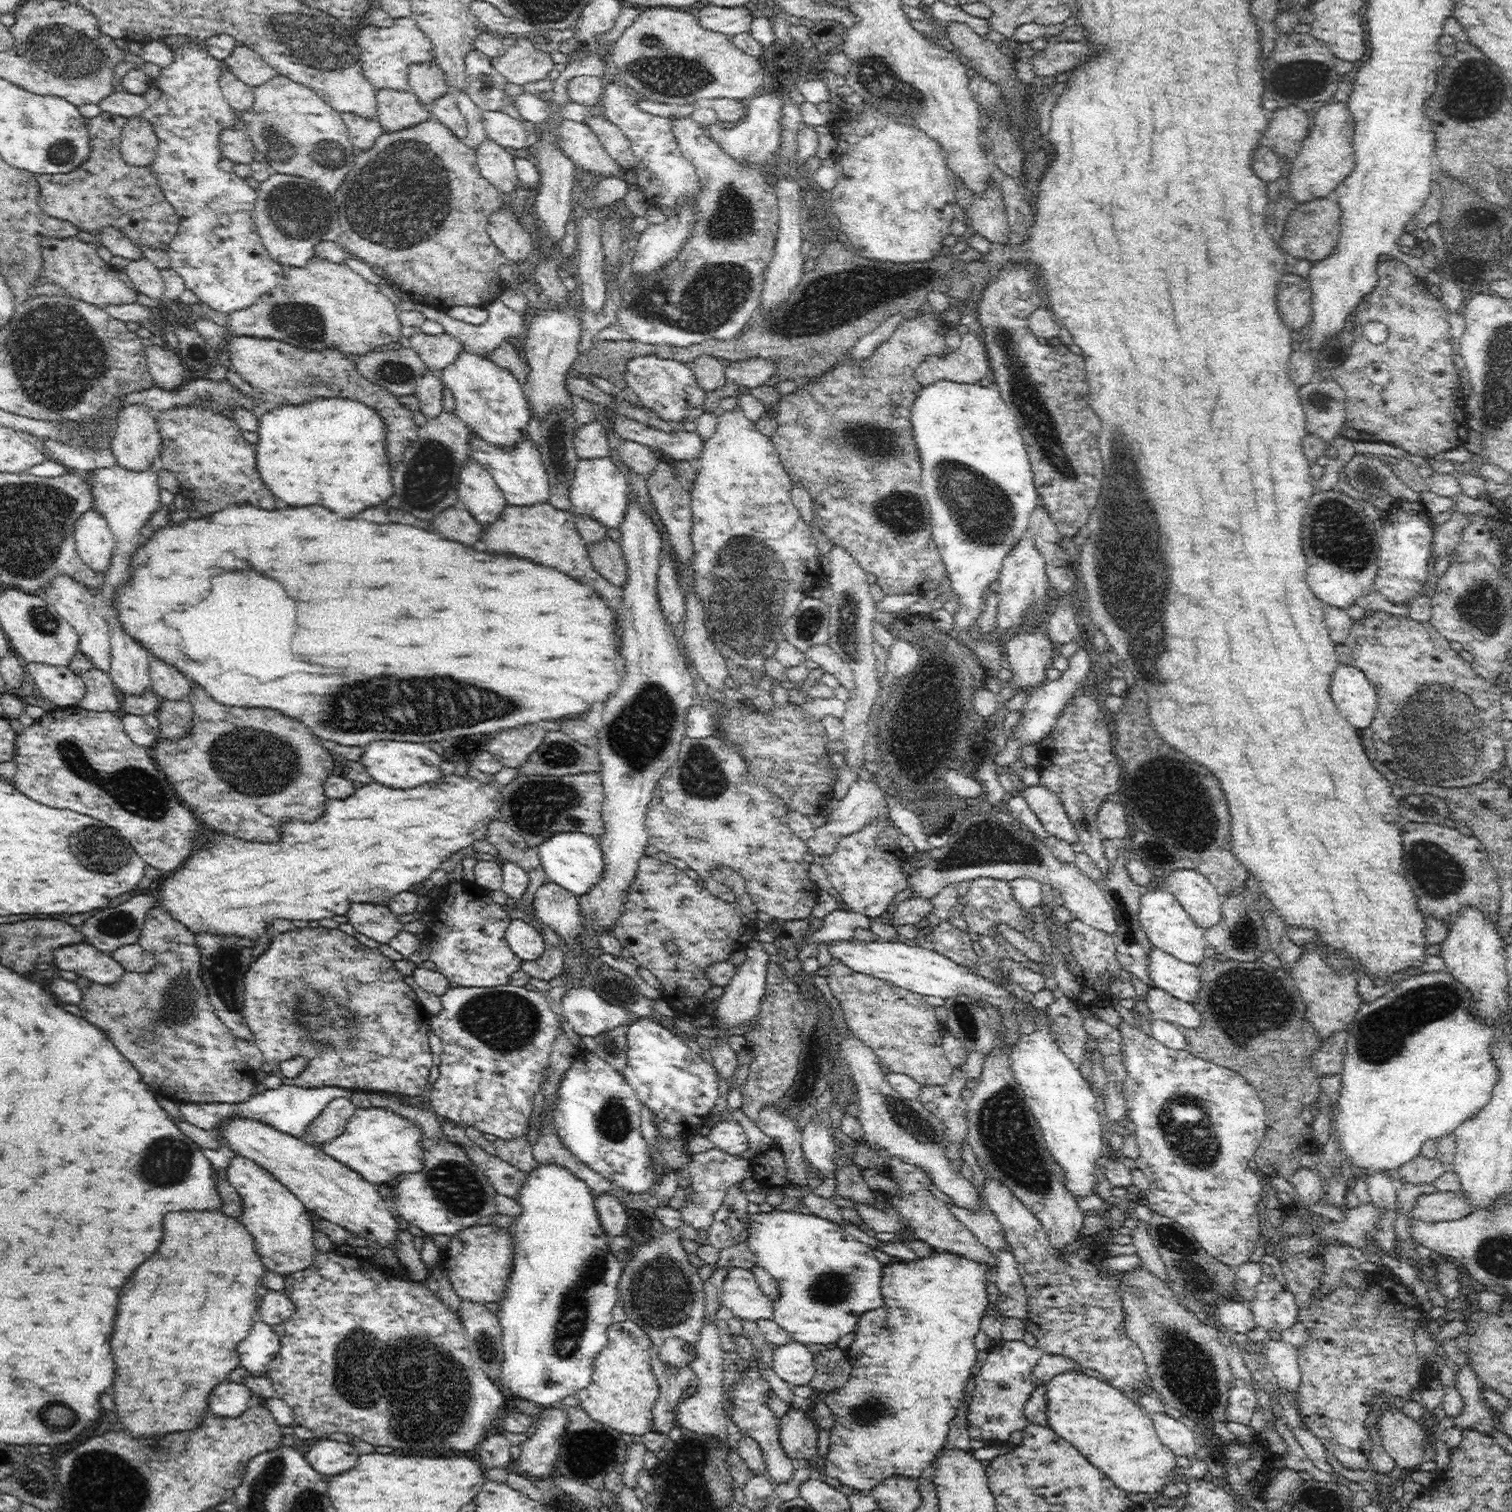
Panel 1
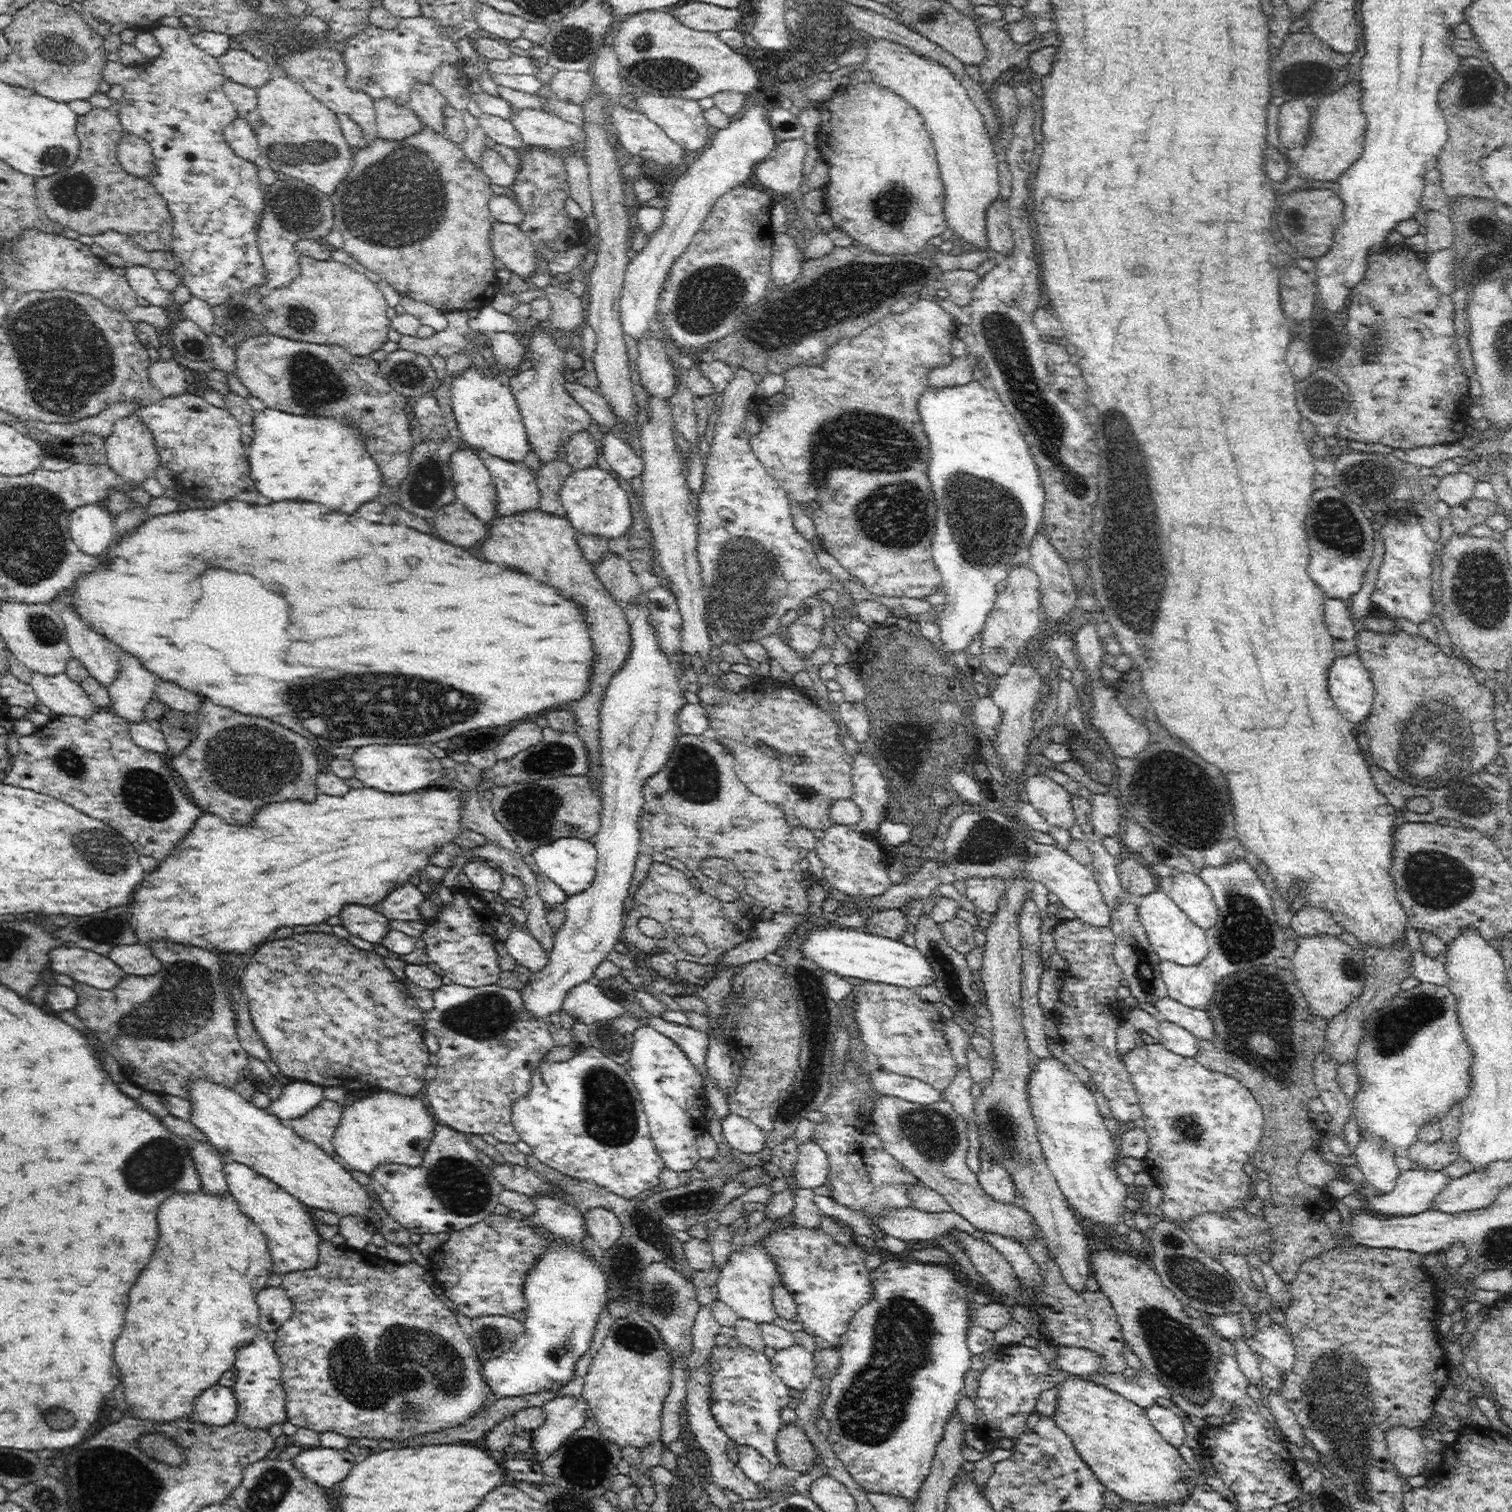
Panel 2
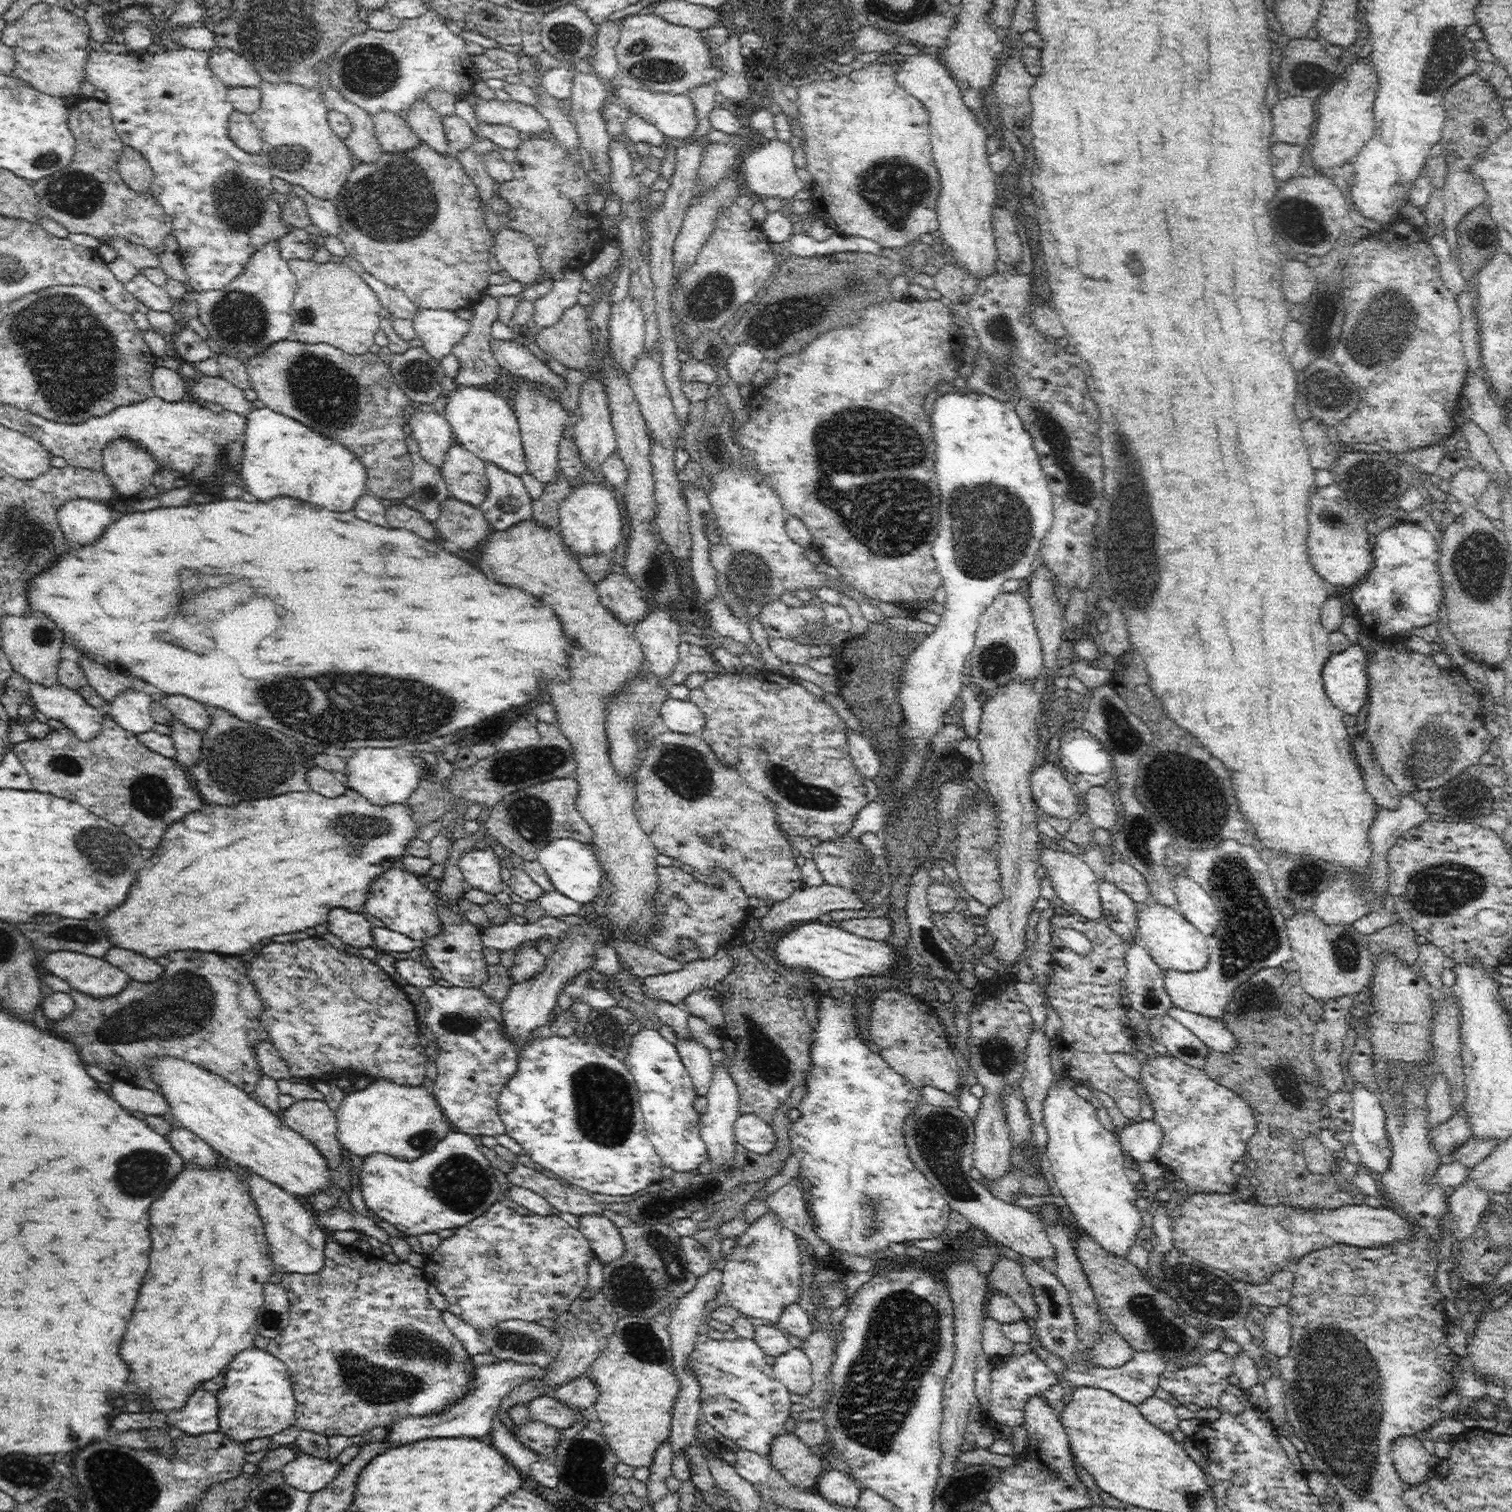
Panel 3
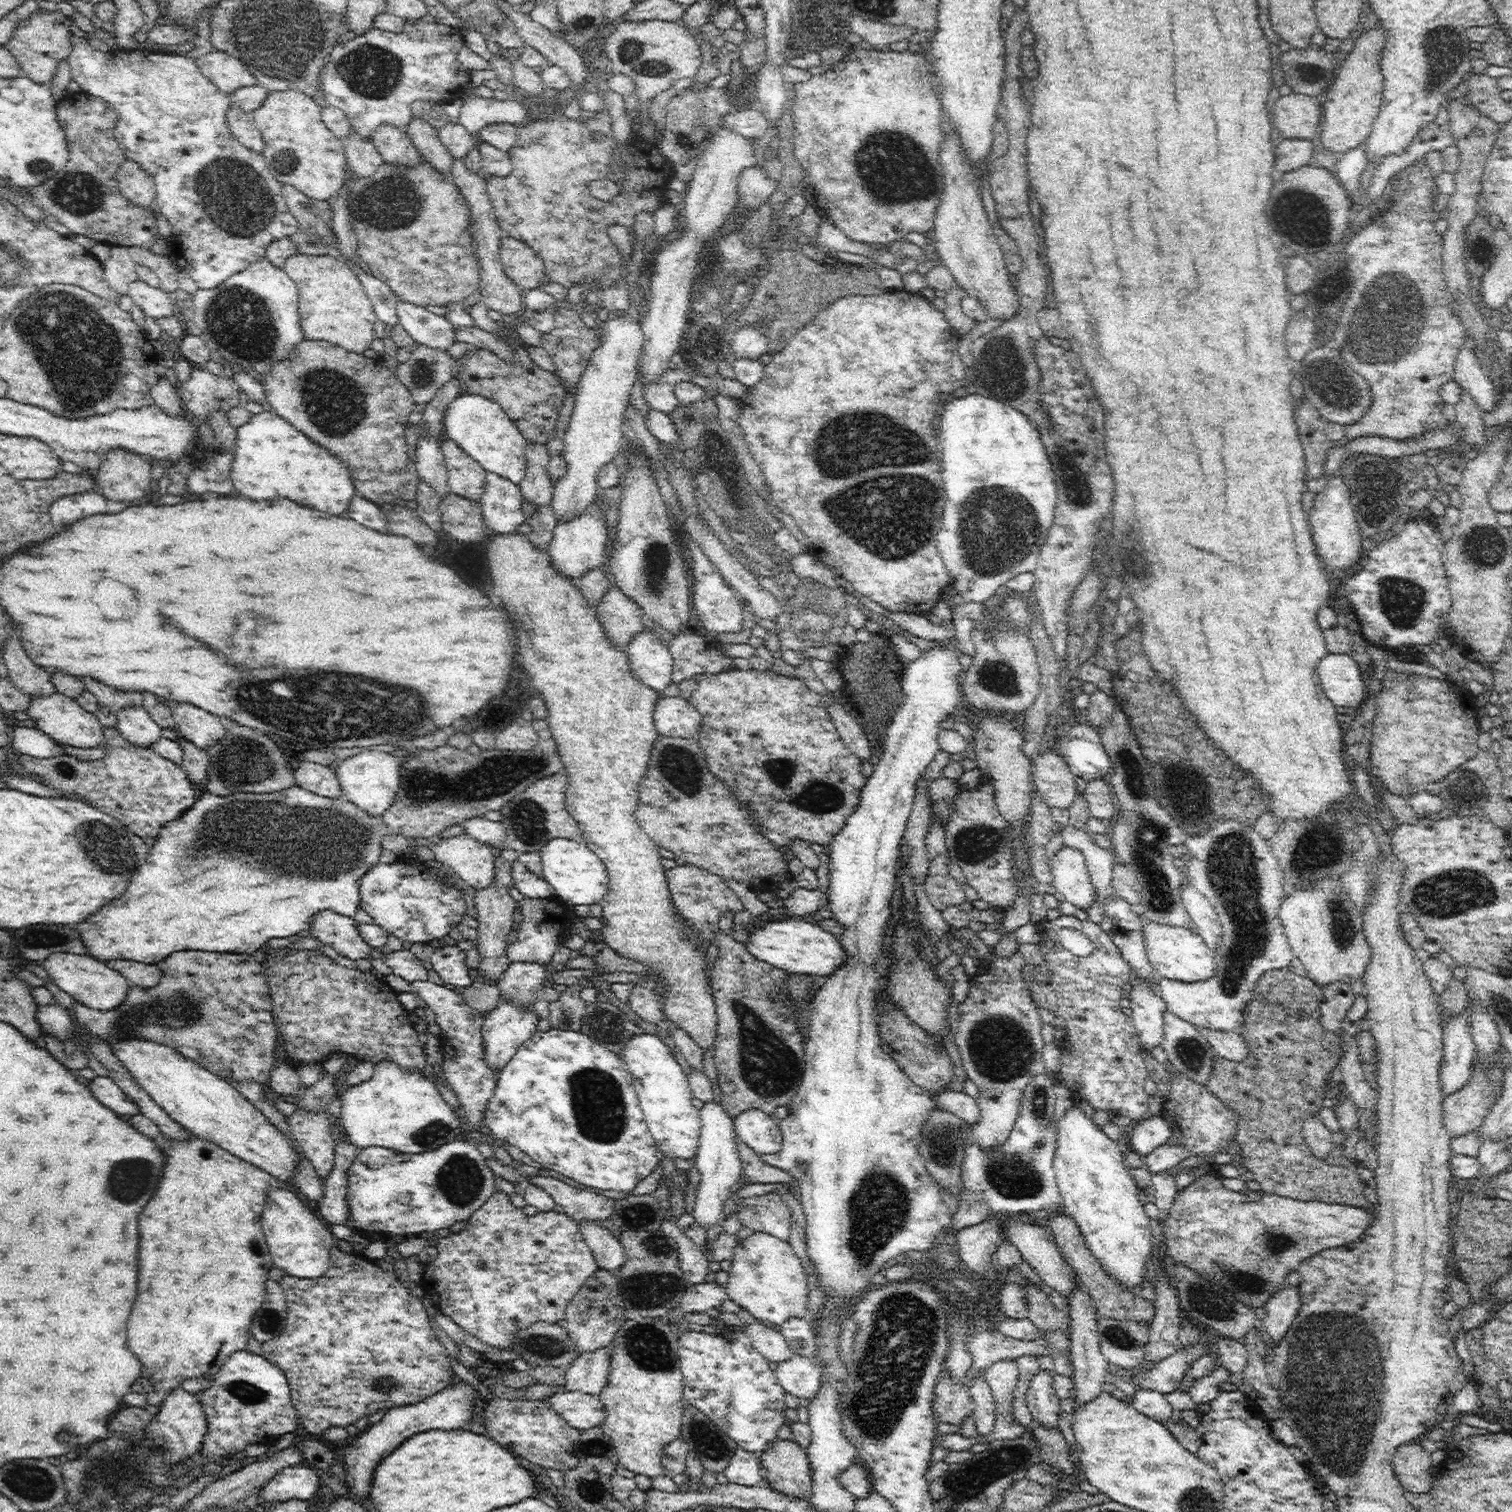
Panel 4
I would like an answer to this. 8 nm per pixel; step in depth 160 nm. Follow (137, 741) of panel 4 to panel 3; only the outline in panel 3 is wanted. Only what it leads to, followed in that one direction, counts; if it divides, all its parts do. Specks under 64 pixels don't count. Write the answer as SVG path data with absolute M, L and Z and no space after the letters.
M129 688L116 695L105 711L118 725L131 733L148 733L155 725L150 710L152 702L146 692Z

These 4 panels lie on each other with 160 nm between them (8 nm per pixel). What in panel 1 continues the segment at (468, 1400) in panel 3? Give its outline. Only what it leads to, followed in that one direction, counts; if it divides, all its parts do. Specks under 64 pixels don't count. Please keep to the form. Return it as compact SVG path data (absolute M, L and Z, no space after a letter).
M546 1164L546 1166L538 1166L534 1170L527 1173L525 1185L520 1189L517 1201L521 1206L521 1213L514 1218L512 1231L514 1234L514 1243L516 1243L516 1256L513 1262L512 1276L509 1283L506 1284L506 1294L504 1300L500 1302L499 1310L495 1313L500 1317L503 1336L504 1358L502 1366L499 1367L499 1384L505 1386L509 1394L531 1400L534 1404L542 1407L552 1407L558 1405L562 1398L566 1396L576 1396L576 1392L581 1391L590 1384L593 1372L593 1362L596 1355L602 1350L607 1343L607 1328L613 1323L611 1315L612 1309L618 1300L618 1292L616 1292L623 1272L622 1264L618 1263L614 1254L610 1251L608 1245L608 1236L600 1225L598 1219L598 1211L594 1205L595 1196L592 1195L590 1187L578 1178L578 1175L570 1172L570 1170L560 1167L556 1164Z

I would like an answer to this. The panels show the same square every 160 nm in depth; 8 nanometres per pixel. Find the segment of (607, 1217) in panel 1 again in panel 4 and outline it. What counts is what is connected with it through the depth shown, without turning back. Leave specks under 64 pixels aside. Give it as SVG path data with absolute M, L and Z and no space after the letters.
M580 1222L579 1229L599 1268L618 1271L625 1261L622 1241L610 1236L598 1222Z

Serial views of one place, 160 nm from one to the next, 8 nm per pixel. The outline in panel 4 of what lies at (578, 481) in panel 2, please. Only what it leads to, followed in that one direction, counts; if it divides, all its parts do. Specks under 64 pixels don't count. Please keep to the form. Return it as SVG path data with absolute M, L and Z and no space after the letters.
M590 510L568 525L556 525L548 544L547 559L551 570L567 581L581 581L587 573L603 567L606 560L607 530L605 523L590 515Z

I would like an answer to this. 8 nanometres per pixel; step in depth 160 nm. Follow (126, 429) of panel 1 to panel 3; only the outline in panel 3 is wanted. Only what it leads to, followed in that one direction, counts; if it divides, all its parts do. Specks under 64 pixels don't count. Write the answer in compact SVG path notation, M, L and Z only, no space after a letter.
M114 440L103 450L103 472L115 492L144 495L157 471L156 460L134 441Z

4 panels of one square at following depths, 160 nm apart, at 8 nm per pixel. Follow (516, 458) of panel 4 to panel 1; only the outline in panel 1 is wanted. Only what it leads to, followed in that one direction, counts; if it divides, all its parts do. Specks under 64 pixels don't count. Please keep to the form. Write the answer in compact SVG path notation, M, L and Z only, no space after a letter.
M461 350L456 360L439 373L443 384L453 392L454 412L472 434L494 445L494 448L510 450L520 444L530 417L522 385L510 371L498 366L487 356Z

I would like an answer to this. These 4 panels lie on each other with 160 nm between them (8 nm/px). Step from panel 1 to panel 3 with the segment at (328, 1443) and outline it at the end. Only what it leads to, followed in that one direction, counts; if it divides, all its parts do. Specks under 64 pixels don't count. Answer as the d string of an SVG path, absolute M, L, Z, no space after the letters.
M303 1453L282 1467L282 1478L292 1489L303 1493L317 1493L322 1490L337 1474L343 1465L337 1460L318 1458Z

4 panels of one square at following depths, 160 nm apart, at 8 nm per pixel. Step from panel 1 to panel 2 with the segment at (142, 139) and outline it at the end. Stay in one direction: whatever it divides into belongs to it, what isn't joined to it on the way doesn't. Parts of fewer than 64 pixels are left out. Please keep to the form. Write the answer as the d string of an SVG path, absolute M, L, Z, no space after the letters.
M124 133L122 136L121 144L117 148L117 157L128 174L138 177L148 178L154 164L150 145L130 133Z

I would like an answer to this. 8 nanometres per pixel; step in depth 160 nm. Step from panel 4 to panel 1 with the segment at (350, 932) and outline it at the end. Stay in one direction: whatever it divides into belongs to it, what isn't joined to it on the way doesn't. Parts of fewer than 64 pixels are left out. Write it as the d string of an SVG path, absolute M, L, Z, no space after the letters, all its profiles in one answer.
M354 904L348 910L348 922L356 932L365 934L380 944L389 944L392 938L403 931L401 919L384 905Z

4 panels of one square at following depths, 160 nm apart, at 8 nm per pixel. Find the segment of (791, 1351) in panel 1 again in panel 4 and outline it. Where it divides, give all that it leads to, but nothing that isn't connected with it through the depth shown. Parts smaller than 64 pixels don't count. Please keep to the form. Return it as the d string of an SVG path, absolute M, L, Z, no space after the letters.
M793 1354L790 1360L781 1362L777 1366L775 1375L778 1377L780 1386L786 1393L793 1394L800 1399L807 1398L808 1400L811 1400L818 1390L822 1370L820 1370L818 1365L814 1364L814 1361L811 1359Z

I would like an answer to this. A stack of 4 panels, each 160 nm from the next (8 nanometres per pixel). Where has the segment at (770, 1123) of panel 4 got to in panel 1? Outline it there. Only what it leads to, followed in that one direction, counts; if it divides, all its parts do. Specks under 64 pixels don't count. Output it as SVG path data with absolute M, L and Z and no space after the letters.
M728 1119L714 1125L708 1131L708 1137L713 1142L714 1148L724 1155L736 1156L749 1149L748 1136L740 1123Z

